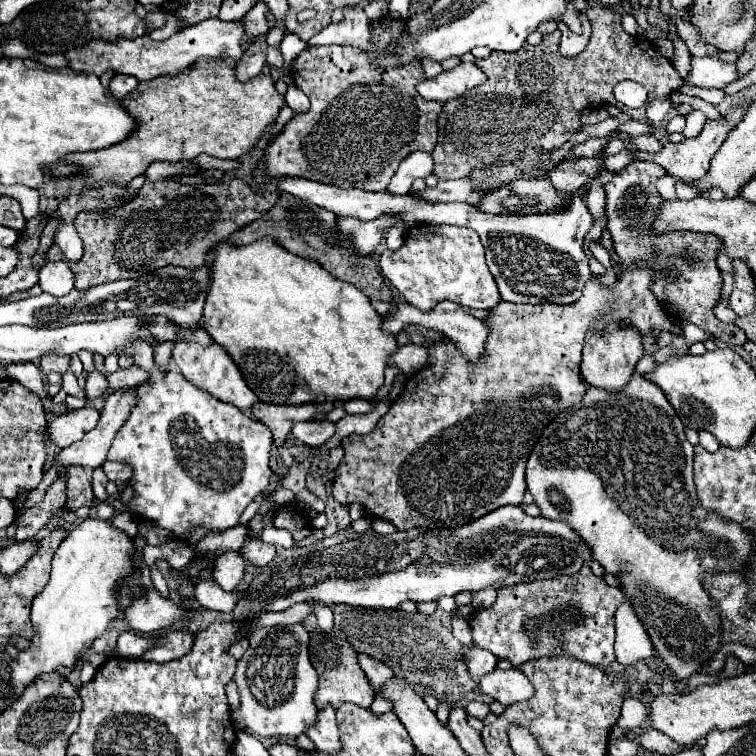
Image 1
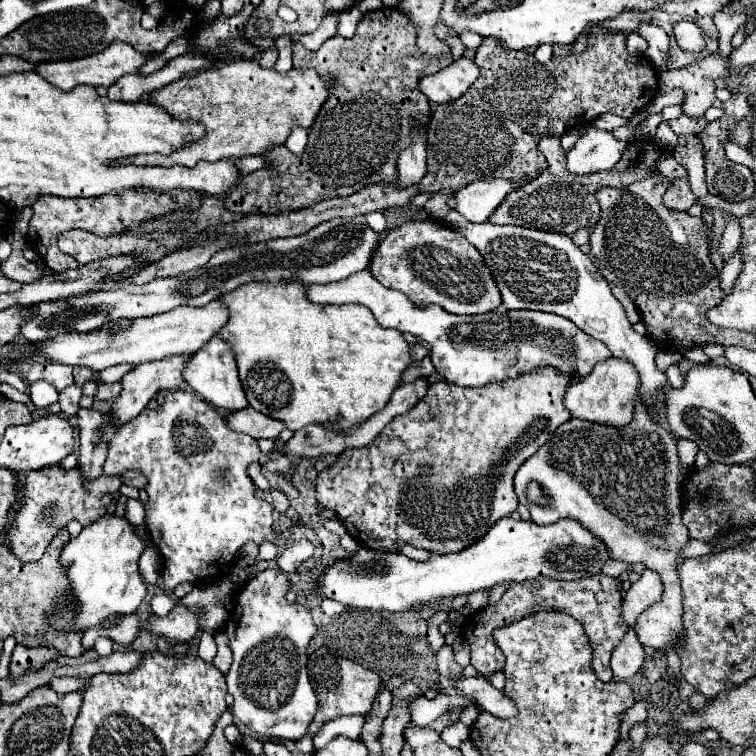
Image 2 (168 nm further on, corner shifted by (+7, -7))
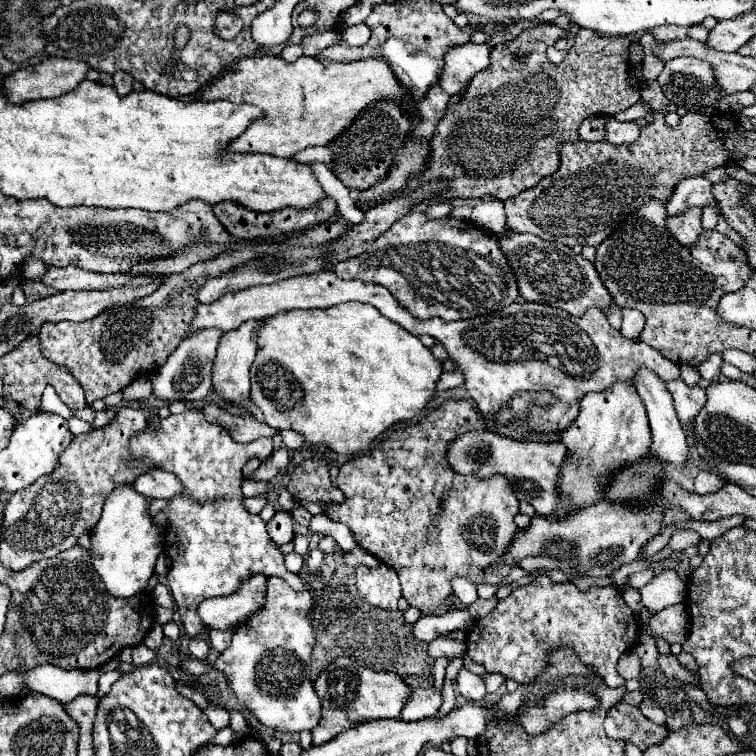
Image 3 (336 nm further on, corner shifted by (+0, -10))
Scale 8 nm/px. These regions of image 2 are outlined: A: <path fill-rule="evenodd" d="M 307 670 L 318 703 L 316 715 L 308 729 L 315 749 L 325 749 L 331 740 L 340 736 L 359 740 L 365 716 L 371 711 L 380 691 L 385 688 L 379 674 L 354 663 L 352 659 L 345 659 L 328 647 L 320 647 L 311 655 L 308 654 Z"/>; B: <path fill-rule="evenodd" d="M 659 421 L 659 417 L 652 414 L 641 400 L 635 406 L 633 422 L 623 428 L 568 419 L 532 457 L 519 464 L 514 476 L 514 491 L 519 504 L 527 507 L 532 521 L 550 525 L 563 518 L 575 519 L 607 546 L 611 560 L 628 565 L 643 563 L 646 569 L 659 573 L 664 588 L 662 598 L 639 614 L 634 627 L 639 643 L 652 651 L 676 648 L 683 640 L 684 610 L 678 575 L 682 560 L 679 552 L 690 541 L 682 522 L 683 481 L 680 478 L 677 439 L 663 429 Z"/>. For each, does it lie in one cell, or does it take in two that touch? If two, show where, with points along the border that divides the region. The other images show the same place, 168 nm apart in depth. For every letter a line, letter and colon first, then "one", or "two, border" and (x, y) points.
A: two, border (364, 716), (352, 714), (333, 718), (311, 737)
B: one

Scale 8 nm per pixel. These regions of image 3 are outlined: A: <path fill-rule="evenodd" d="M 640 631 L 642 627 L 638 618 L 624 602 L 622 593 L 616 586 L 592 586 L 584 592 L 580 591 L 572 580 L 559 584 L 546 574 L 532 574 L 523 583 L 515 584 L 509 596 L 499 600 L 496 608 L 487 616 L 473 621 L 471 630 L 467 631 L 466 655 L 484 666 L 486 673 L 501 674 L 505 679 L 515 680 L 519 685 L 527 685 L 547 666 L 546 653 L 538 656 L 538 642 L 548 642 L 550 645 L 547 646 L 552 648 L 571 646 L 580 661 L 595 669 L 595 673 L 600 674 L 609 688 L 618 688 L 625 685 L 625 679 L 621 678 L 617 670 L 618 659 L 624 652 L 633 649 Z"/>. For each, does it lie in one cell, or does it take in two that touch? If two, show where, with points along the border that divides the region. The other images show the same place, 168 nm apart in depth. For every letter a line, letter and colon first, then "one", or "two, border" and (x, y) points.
A: one

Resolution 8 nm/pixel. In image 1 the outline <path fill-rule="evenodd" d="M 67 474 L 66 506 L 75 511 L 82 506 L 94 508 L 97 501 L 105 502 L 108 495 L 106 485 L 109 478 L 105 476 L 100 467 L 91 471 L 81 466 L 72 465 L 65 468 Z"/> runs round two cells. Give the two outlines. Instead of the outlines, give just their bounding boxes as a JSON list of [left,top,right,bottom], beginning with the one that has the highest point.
[[65,465,96,511],[90,467,109,502]]

